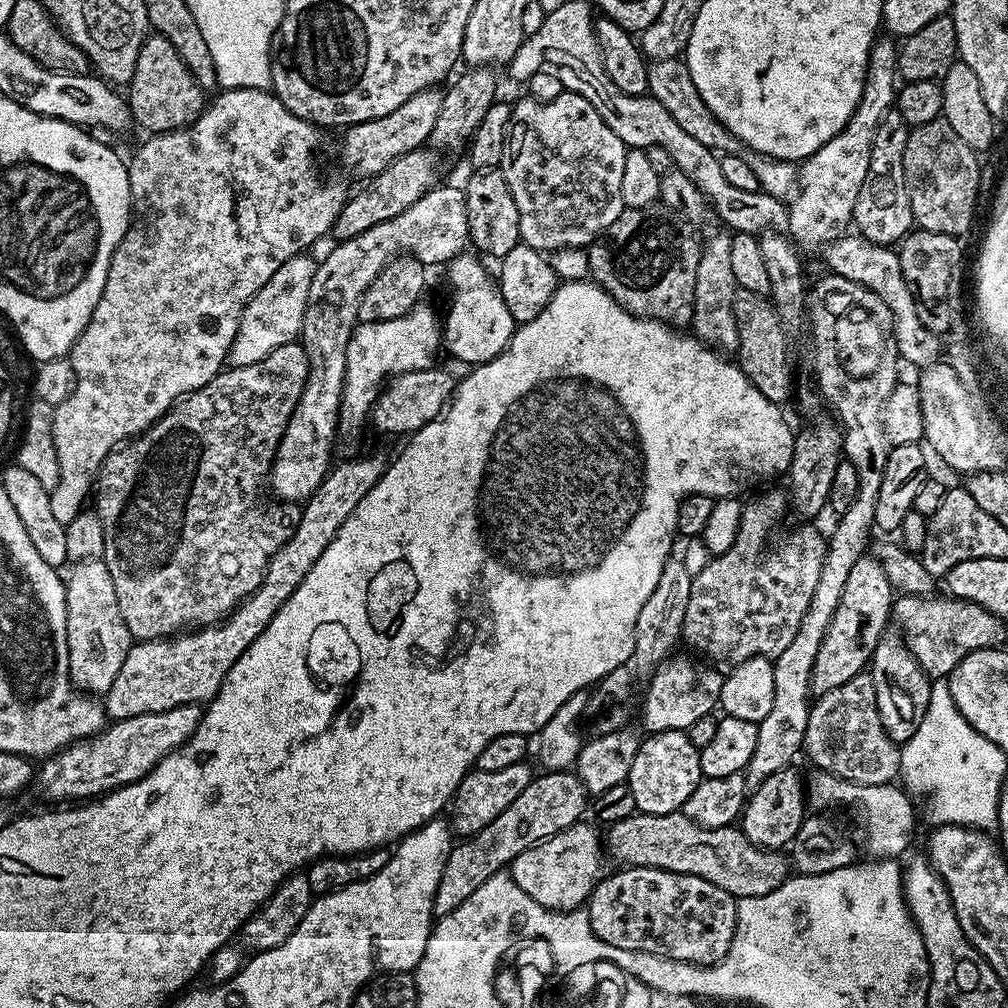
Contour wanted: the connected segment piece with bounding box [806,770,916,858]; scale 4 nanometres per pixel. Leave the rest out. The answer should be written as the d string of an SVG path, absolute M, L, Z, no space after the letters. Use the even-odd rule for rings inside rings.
M812 770L806 776L806 804L809 809L828 808L839 800L856 800L864 832L868 835L868 852L872 858L900 858L912 840L916 828L916 812L912 809L913 797L903 787L891 784L851 784L829 772Z

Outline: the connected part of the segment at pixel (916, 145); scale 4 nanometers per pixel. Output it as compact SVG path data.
M946 119L931 120L909 131L902 166L906 170L906 190L910 194L910 210L916 228L957 238L971 230L976 199L982 192L979 159L976 149L966 146Z

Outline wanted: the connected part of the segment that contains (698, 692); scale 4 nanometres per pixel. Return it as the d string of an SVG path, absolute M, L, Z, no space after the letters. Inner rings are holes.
M674 654L653 669L650 688L644 696L642 718L647 731L687 731L699 718L711 715L719 705L724 685L723 673L716 667L702 664L699 669L688 658Z

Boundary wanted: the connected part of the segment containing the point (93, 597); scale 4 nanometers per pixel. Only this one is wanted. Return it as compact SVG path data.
M103 559L81 560L73 563L67 572L64 593L68 676L73 685L85 693L106 694L114 678L118 678L118 670L122 670L122 662L126 662L126 654L131 650L134 641L126 630L126 622L122 622L118 598L114 595L114 582Z

